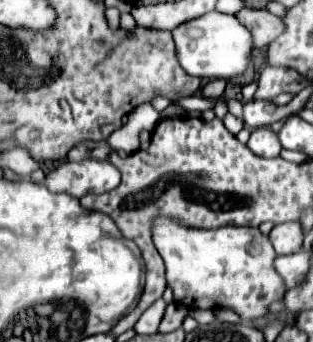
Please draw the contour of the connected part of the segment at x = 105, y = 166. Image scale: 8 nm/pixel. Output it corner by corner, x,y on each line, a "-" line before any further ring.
79,161
79,163
63,163
53,169
45,185
53,193
67,193
75,199
81,199
89,193
105,193
119,185
121,173
109,161

